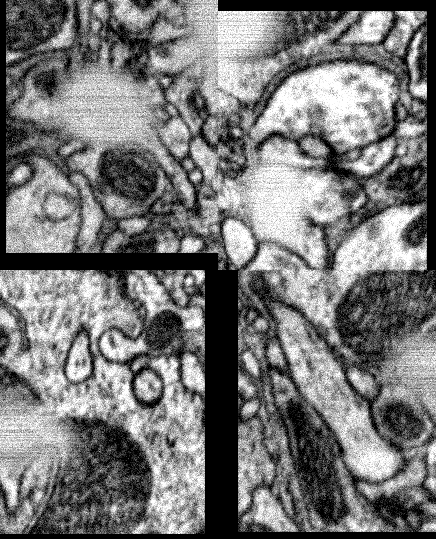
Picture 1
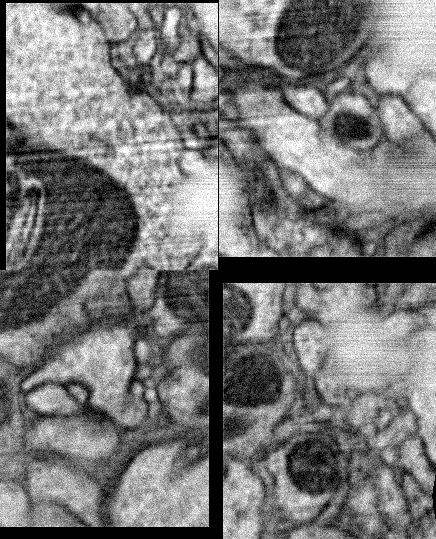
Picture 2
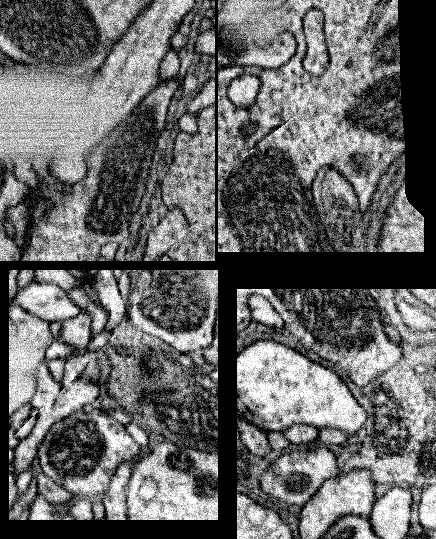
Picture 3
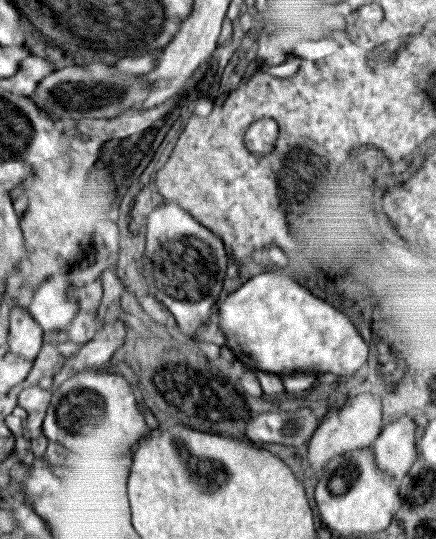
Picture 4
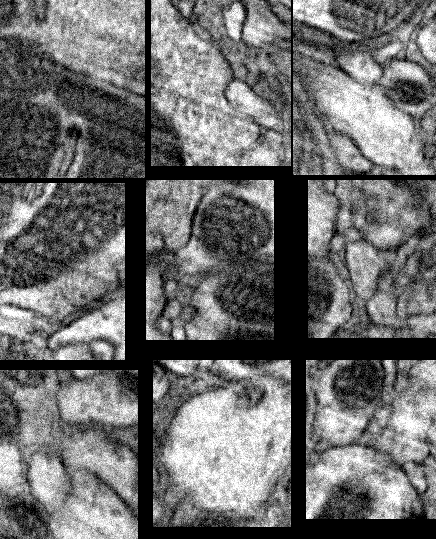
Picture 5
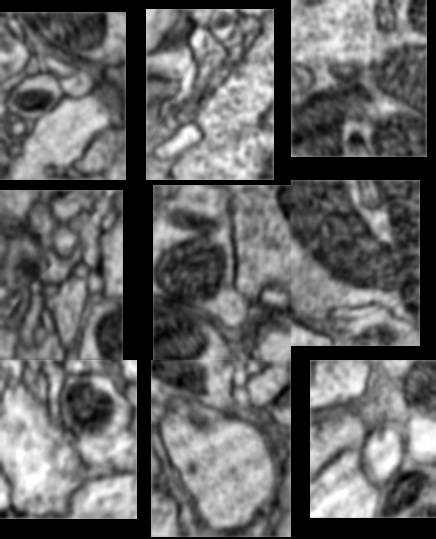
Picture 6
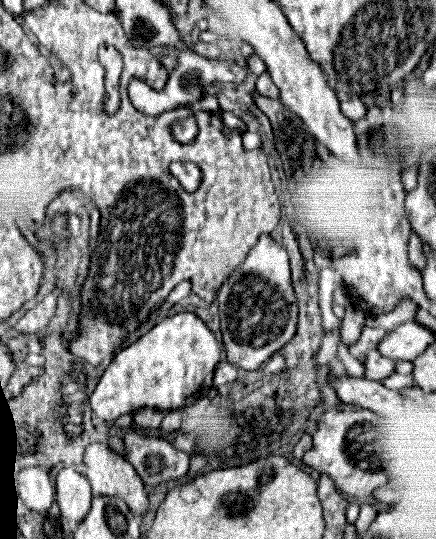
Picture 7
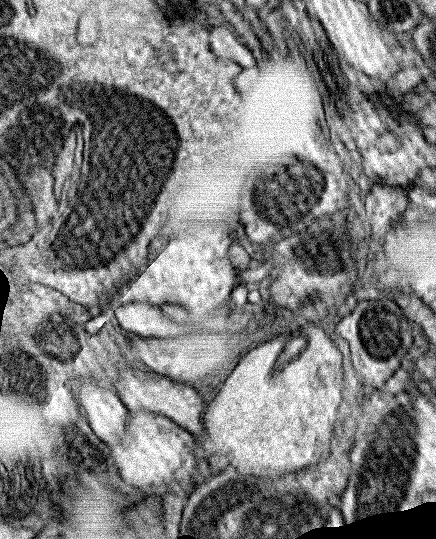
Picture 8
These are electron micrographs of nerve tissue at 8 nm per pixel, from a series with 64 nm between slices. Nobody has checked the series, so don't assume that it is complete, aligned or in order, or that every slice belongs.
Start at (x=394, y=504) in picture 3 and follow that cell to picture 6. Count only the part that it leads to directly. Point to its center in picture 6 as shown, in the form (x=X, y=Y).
(x=381, y=455)

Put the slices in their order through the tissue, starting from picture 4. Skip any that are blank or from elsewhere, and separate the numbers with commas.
4, 7, 3, 1, 8, 2, 5, 6

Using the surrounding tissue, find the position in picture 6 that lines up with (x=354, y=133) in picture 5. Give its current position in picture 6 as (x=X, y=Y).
(x=89, y=139)

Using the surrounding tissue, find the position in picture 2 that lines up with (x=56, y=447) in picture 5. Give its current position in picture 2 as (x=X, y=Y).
(x=23, y=483)

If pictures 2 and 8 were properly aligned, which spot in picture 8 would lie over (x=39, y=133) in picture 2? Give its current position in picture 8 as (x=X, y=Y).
(x=78, y=63)

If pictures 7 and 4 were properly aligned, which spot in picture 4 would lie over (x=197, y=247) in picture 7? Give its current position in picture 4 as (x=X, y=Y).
(x=258, y=209)

